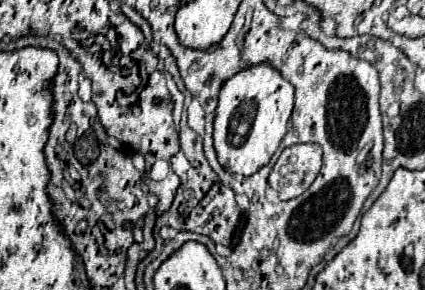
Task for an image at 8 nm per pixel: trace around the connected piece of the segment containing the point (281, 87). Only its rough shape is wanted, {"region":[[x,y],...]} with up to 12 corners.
{"region":[[268,61],[220,87],[214,149],[252,175],[286,135],[294,85]]}

